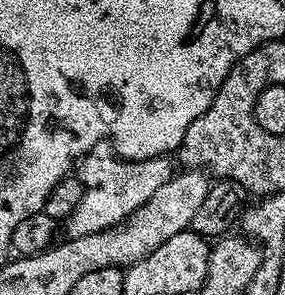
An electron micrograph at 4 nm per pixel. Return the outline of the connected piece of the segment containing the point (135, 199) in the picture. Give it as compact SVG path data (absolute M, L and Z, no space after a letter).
M92 152L82 159L77 166L77 177L84 186L80 203L65 222L71 238L81 238L97 234L102 230L114 230L130 214L137 212L161 188L161 184L173 177L170 157L150 158L140 162L129 162L125 158L112 156L110 153Z

